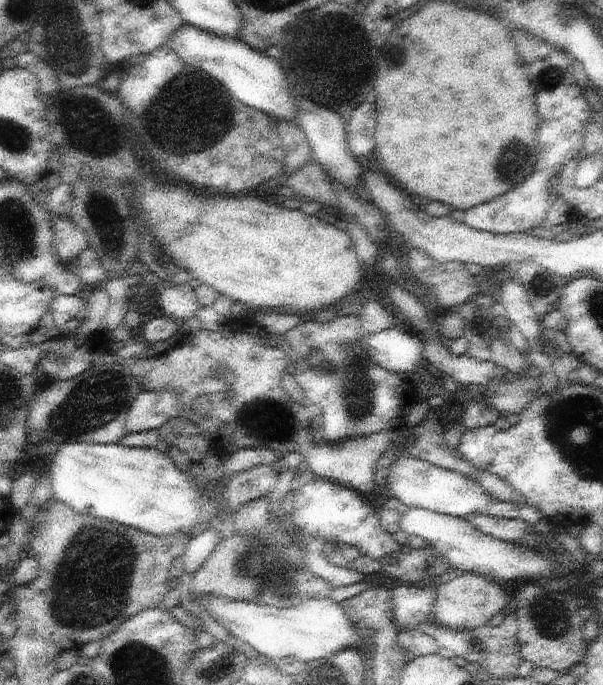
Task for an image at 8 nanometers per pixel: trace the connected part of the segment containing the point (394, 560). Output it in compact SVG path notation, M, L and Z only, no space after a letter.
M412 548L410 552L398 550L392 556L380 558L381 570L383 573L390 574L394 580L414 584L424 578L424 572L427 568L428 554L424 550Z

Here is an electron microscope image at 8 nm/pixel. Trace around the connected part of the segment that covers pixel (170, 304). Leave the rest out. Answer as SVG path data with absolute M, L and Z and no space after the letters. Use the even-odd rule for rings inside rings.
M182 283L164 290L161 308L166 315L173 317L179 323L192 318L201 308L196 300L196 291L188 283Z

